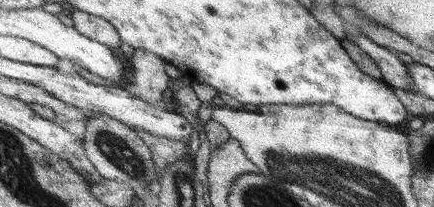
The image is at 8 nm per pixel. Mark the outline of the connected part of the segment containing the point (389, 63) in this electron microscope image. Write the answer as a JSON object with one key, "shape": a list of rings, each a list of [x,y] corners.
{"shape":[[[364,32],[351,33],[348,40],[354,42],[376,60],[384,75],[384,80],[389,86],[418,93],[412,89],[413,78],[411,78],[411,70],[409,70],[409,61],[403,61],[399,58],[398,53],[378,45]]]}

